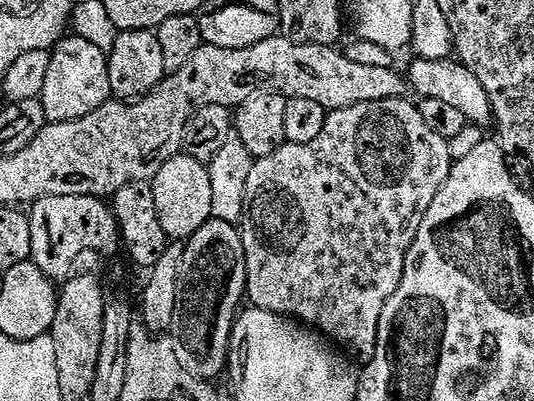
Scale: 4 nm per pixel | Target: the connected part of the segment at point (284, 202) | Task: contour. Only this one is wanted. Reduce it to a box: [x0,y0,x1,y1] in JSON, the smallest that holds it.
[241,97,453,365]

